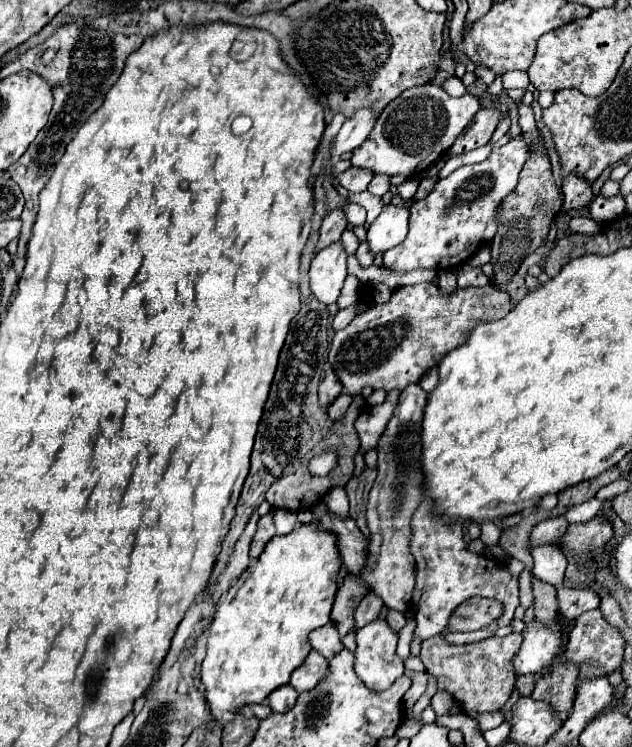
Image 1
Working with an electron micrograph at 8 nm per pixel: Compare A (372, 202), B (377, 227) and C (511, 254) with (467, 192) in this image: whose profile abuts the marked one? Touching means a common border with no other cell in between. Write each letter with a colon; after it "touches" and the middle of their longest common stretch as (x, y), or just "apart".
A: apart
B: touches (406, 234)
C: touches (516, 186)

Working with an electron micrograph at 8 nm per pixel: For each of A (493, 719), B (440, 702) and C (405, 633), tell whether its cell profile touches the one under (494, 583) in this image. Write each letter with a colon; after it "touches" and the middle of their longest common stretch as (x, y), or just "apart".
A: apart
B: apart
C: touches (415, 622)

